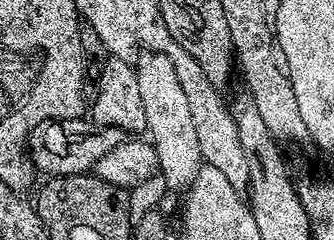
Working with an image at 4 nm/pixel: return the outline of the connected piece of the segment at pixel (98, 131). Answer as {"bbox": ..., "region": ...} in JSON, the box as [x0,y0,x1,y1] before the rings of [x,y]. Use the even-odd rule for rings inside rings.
{"bbox":[26,118,125,177],"region":[[[90,118],[78,120],[48,120],[39,124],[27,137],[26,147],[29,149],[31,163],[44,177],[81,176],[90,173],[113,146],[124,140],[125,134],[120,128],[101,126]]]}

